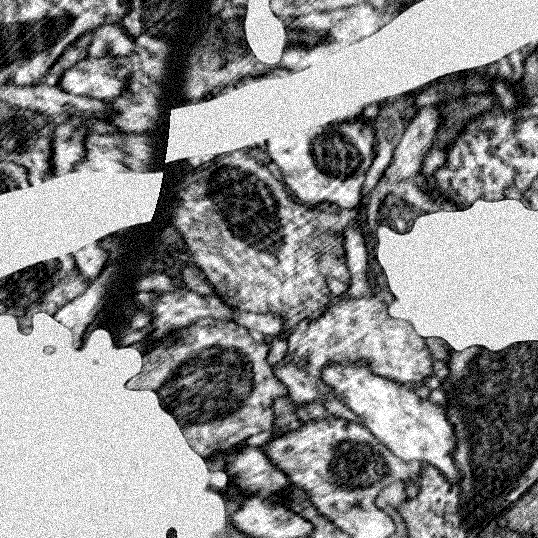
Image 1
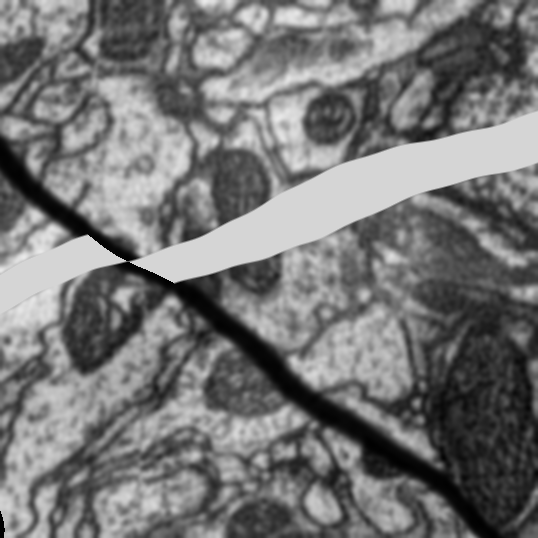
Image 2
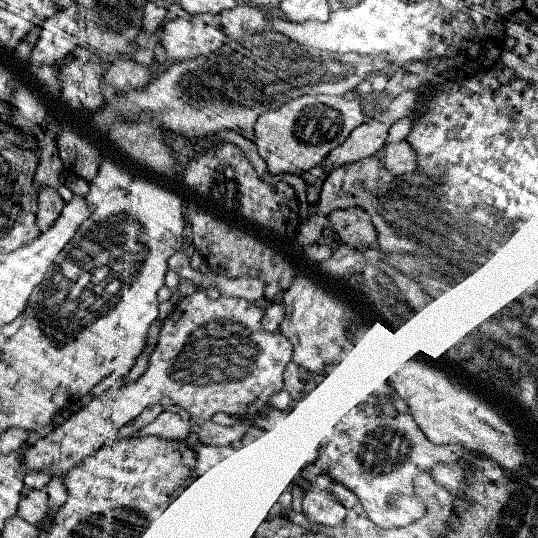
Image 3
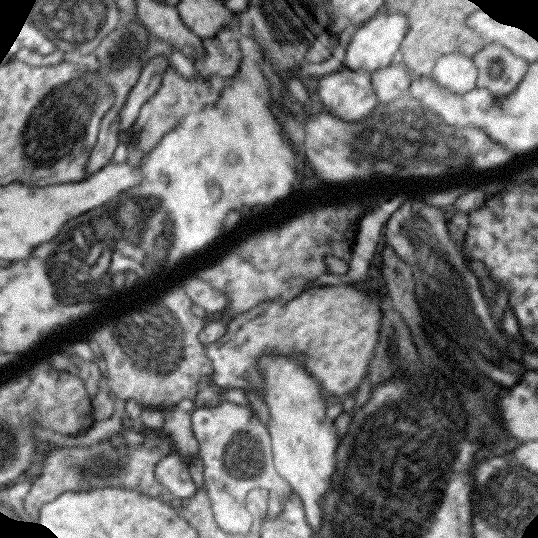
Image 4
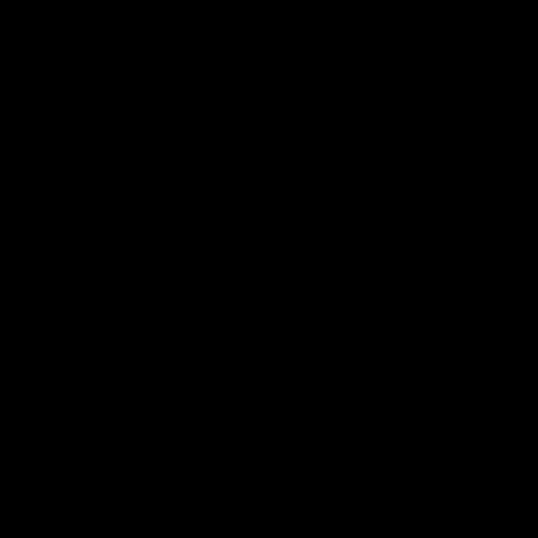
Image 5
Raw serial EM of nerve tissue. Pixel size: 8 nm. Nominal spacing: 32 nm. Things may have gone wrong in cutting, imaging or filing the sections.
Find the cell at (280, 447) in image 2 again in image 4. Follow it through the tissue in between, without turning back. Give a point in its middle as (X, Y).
(152, 418)

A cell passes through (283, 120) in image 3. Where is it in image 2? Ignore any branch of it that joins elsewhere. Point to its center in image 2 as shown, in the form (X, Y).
(315, 131)

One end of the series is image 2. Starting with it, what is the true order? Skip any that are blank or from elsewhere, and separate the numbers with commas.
2, 1, 4, 3

